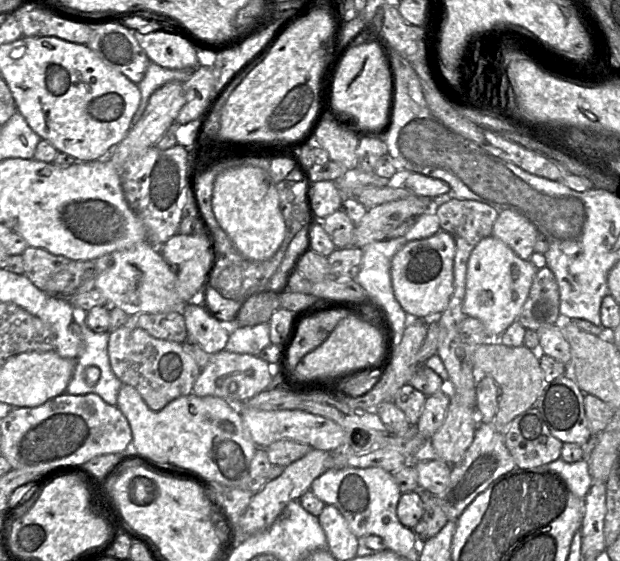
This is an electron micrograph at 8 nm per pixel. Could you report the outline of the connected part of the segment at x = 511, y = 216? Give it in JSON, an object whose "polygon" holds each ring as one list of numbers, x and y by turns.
{"polygon":[[503,210,493,225,492,236,509,246,521,259,529,260,539,232,525,216]]}

